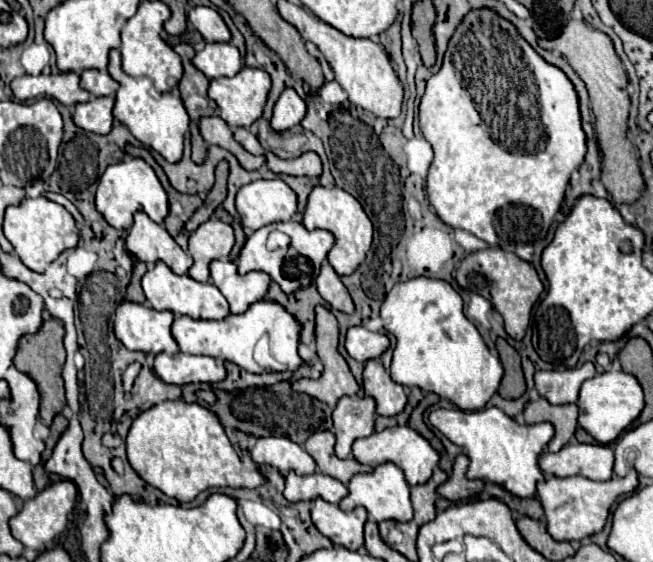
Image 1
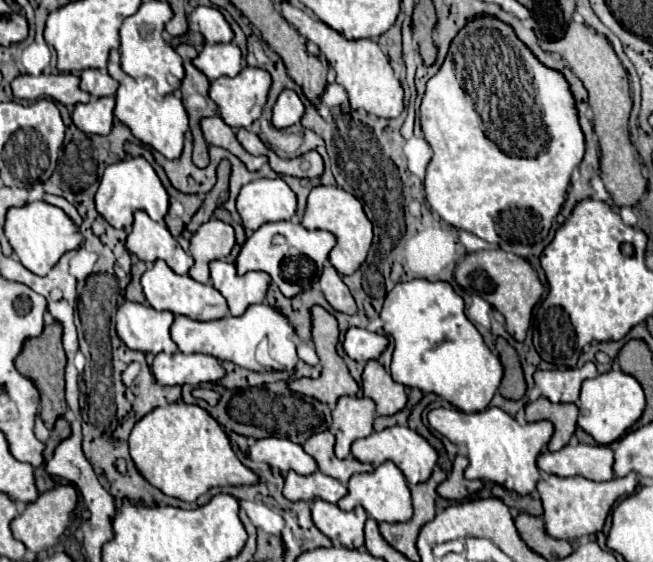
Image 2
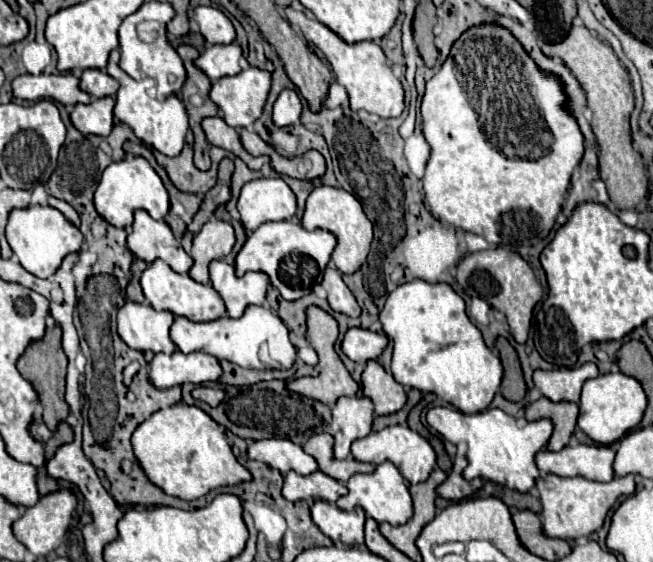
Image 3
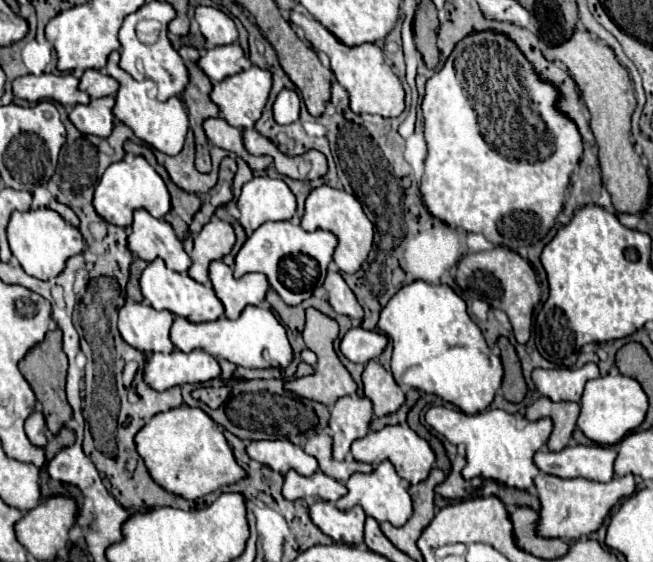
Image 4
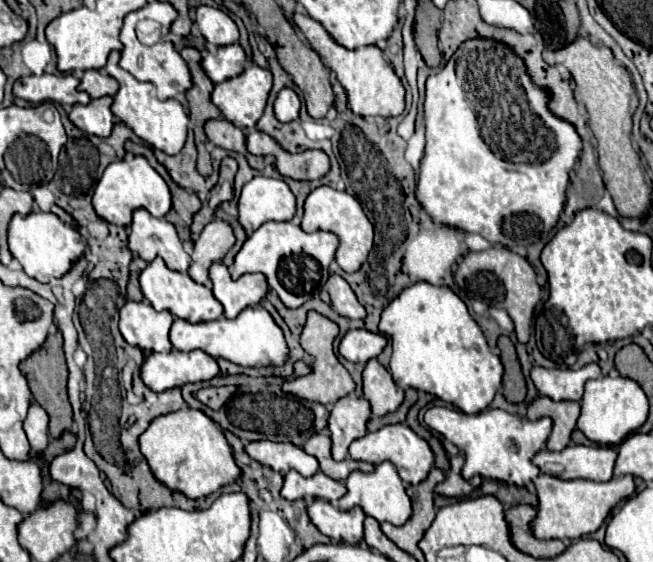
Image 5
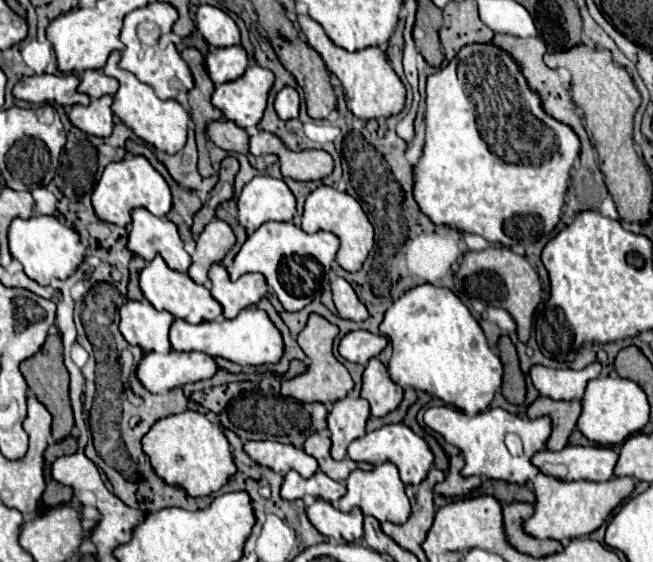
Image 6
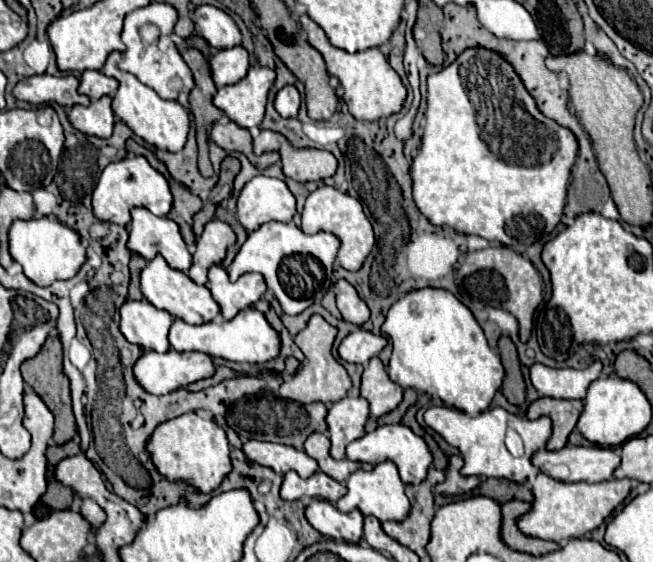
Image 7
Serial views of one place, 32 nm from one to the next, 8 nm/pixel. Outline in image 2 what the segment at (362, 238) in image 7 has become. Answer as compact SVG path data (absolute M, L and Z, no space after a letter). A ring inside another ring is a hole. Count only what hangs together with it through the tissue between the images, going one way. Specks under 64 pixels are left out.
M316 186L308 196L308 206L302 218L302 226L308 230L328 230L336 236L336 246L330 252L330 264L338 274L352 274L366 260L366 254L372 244L372 222L362 210L362 204L338 186Z

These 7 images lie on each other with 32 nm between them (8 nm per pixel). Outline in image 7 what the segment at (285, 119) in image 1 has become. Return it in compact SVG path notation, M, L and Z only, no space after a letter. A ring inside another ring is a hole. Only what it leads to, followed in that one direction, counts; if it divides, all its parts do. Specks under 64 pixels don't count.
M284 86L274 100L276 112L284 118L296 118L298 116L298 108L300 108L300 94L294 86Z

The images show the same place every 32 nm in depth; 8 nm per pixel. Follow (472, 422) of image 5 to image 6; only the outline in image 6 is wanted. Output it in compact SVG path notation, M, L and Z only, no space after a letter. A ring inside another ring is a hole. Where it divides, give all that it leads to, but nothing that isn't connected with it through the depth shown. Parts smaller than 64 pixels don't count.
M442 406L442 408L428 408L424 414L424 422L426 426L430 426L434 432L442 434L446 442L452 442L454 446L458 446L462 450L462 456L466 460L464 468L462 468L462 476L486 476L486 478L494 478L494 480L504 480L504 482L512 482L512 484L526 484L532 476L538 474L538 468L530 462L530 458L546 448L546 440L552 432L552 420L548 420L548 416L536 418L536 420L520 420L518 416L502 410L502 408L490 408L486 412L480 412L476 416L468 416L460 410ZM512 432L522 440L524 446L524 454L522 456L512 456L510 450L504 444L504 436Z

